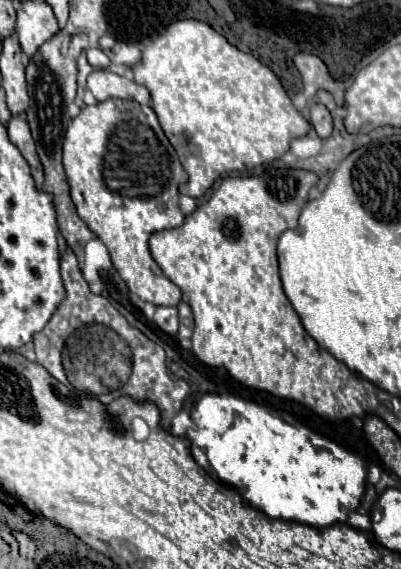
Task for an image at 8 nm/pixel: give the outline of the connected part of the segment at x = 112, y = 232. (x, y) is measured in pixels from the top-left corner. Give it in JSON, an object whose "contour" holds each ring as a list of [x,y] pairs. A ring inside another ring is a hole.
{"contour":[[[103,100],[93,106],[81,108],[81,114],[71,120],[63,138],[63,168],[71,188],[71,198],[77,206],[79,218],[97,234],[107,246],[113,266],[127,284],[127,288],[141,300],[155,306],[177,306],[181,302],[181,290],[163,276],[157,262],[149,252],[149,236],[159,230],[177,228],[183,224],[179,210],[179,184],[187,180],[185,170],[179,166],[175,150],[169,146],[161,126],[153,130],[145,108],[135,100]]]}

